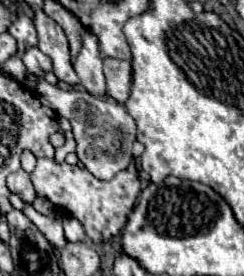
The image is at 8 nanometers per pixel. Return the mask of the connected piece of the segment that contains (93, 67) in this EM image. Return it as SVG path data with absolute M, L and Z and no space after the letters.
M87 28L81 30L81 50L73 62L73 68L81 80L81 86L93 96L105 96L103 60L99 52L99 40Z

